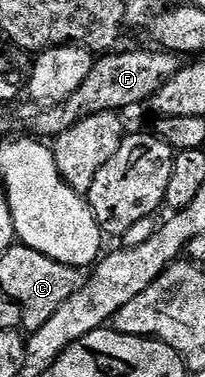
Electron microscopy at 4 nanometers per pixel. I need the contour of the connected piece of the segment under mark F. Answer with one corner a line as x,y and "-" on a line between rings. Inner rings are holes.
138,48
135,52
122,51
111,50
99,55
92,70
88,70
88,78
80,82
76,94
72,94
67,100
61,100
59,104
39,107
39,112
30,120
29,131
38,138
53,138
76,126
76,122
92,118
92,114
121,113
122,108
130,108
133,104
145,105
154,97
156,90
160,90
160,86
167,84
178,73
180,60
175,53
161,50
149,52
146,48

